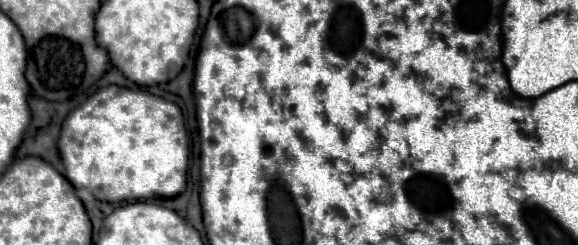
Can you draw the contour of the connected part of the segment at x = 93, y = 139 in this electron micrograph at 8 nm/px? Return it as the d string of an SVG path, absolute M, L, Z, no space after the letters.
M106 86L98 90L82 106L72 110L64 118L58 152L66 168L66 178L76 188L86 186L98 200L104 202L174 198L186 190L188 136L182 110L178 104L142 90L130 90L120 86Z

